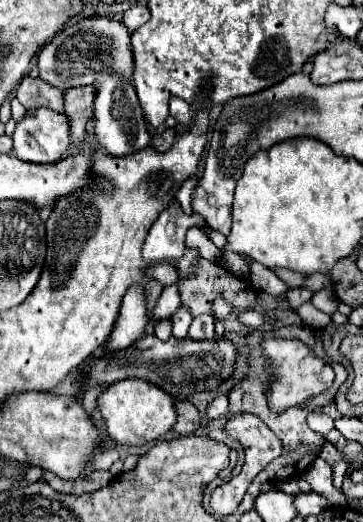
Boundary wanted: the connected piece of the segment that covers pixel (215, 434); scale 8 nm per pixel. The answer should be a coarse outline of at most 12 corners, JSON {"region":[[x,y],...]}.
{"region":[[209,420],[208,437],[229,447],[239,447],[226,433],[222,433],[225,422]]}

